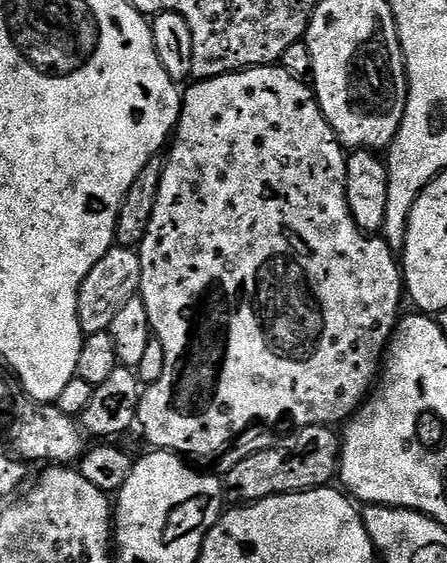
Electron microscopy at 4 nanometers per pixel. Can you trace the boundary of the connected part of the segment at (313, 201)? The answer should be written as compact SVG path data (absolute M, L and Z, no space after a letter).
M277 64L259 65L252 69L241 69L239 73L225 73L219 77L214 77L210 81L194 81L189 86L190 90L182 93L182 111L178 114L178 123L172 134L172 140L168 145L170 158L165 158L162 166L162 178L160 179L160 191L156 195L156 211L152 211L152 223L148 223L148 231L144 235L142 244L137 250L140 259L140 283L142 288L140 296L144 307L148 311L148 319L153 336L164 347L164 375L156 383L145 386L141 390L138 398L138 419L137 428L142 428L142 433L146 436L147 446L153 447L158 451L176 453L190 457L214 457L217 453L222 453L237 437L245 435L249 429L274 429L277 425L294 425L295 430L313 425L337 426L345 422L358 412L360 406L365 402L376 378L380 373L380 366L384 361L384 354L387 345L390 344L390 336L400 320L398 308L404 301L404 278L399 258L395 250L391 249L386 242L385 236L371 235L366 233L356 223L350 214L348 199L346 198L346 158L347 150L338 141L338 136L332 131L328 119L322 114L322 108L318 106L318 98L315 97L313 88L306 81L297 81L288 71L284 71Z

